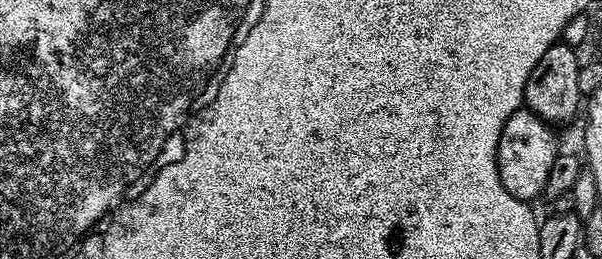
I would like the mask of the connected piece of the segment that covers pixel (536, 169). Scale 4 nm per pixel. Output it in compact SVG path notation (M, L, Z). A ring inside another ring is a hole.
M520 108L513 112L513 116L509 116L501 132L495 157L501 184L509 196L517 196L517 200L531 204L538 194L542 195L546 191L549 171L561 152L561 146L551 130L554 129L528 108Z

